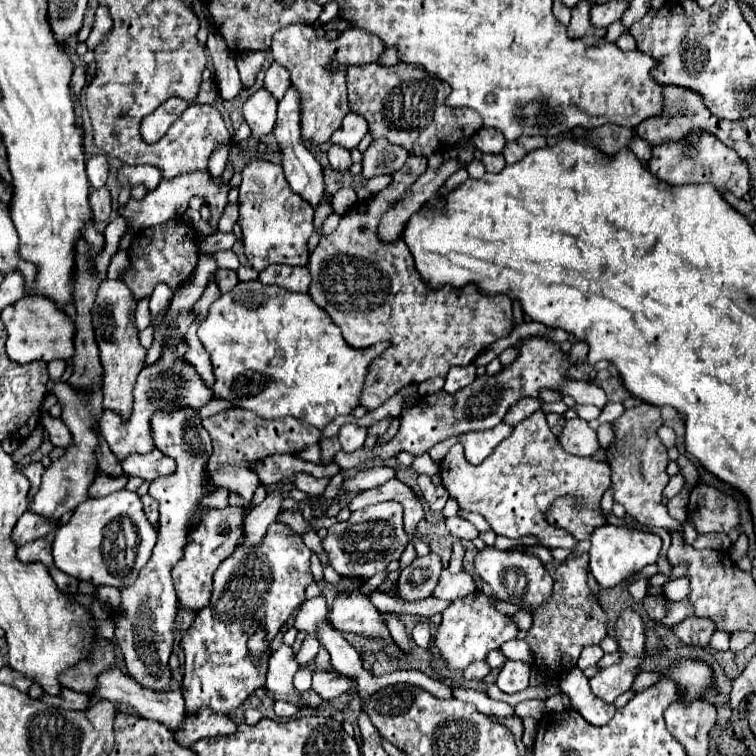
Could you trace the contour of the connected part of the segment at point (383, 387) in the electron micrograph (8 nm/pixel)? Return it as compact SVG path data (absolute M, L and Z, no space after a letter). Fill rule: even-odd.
M409 156L403 168L395 172L393 182L373 202L359 204L343 214L337 230L323 238L309 256L309 270L313 274L309 294L341 328L347 344L367 348L375 342L391 342L385 354L369 366L361 394L361 406L367 410L379 408L409 384L421 384L433 376L445 378L451 366L471 364L495 340L509 336L513 330L513 304L507 296L481 296L475 286L461 290L445 286L433 292L421 282L413 256L401 238L393 244L377 242L381 212L425 170L427 158Z

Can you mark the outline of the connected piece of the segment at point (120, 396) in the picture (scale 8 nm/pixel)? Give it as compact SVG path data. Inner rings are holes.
M105 280L99 286L97 300L93 306L93 328L95 340L101 352L103 364L103 408L113 410L121 418L129 418L133 410L133 386L137 374L143 370L143 360L147 350L137 340L135 328L135 298L129 294L129 288L121 280Z

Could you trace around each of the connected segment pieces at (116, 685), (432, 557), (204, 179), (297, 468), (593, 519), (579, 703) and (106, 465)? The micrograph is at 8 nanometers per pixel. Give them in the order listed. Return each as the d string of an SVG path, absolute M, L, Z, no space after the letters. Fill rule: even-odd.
M119 668L107 670L107 672L103 672L103 674L99 676L95 696L101 698L101 700L131 704L131 706L139 712L139 716L143 716L143 718L147 718L147 720L157 720L157 722L169 726L169 730L173 730L173 732L177 732L177 728L181 726L181 722L183 722L183 718L185 718L185 704L183 704L181 692L155 692L155 690L143 688L141 684L137 684L131 676L127 676L127 674L121 672Z
M427 554L423 558L415 558L399 576L399 596L403 600L415 602L431 596L433 588L439 582L443 564L437 554Z
M199 170L195 174L189 172L189 174L181 174L179 178L171 178L171 180L161 178L159 186L155 190L149 190L143 200L133 200L131 198L127 204L119 204L117 214L127 220L127 232L139 234L141 230L145 230L149 226L157 226L161 222L167 222L169 218L183 216L191 196L199 196L203 200L209 200L211 224L217 226L217 222L221 218L221 212L223 212L223 208L227 204L227 192L229 192L229 184L225 184L221 178L213 178L207 170Z
M273 454L269 458L251 462L249 468L259 476L263 486L275 486L281 480L287 480L291 474L299 474L299 472L313 474L315 478L329 478L339 472L339 468L335 464L319 466L319 464L311 464L311 462L299 460L295 456L289 456L289 454Z
M559 496L547 512L549 524L567 530L577 542L587 540L593 528L605 524L605 516L599 508L583 508L573 496Z
M577 666L561 678L559 688L569 694L571 708L577 710L593 726L605 726L617 710L615 704L607 704L591 692L587 676Z
M99 434L99 445L95 450L95 456L97 456L97 462L99 462L99 468L105 472L105 474L111 474L111 476L119 476L123 470L121 470L121 464L117 462L115 454L109 450L105 438Z

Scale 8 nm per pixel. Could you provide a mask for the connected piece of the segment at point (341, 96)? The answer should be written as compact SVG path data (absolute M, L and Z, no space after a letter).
M289 24L273 34L271 54L281 62L289 74L291 82L301 94L301 136L315 144L327 142L331 134L341 126L343 118L349 114L347 86L345 86L345 66L357 62L377 62L385 50L385 42L361 28L345 30L339 38L327 40L317 38L313 26L309 24Z

